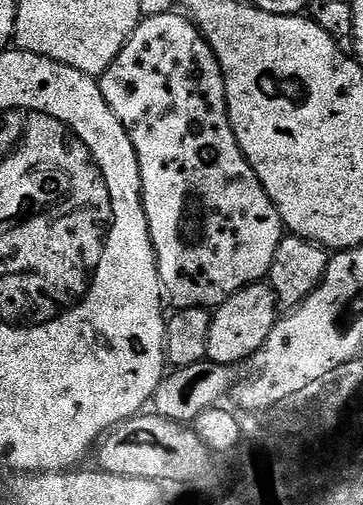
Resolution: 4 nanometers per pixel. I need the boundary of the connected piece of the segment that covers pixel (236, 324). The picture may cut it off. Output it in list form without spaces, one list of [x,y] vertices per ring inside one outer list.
[[[269,282],[253,283],[240,289],[228,301],[224,301],[213,312],[208,333],[208,353],[206,359],[212,363],[227,365],[245,364],[268,341],[275,323],[280,318],[278,298]]]

